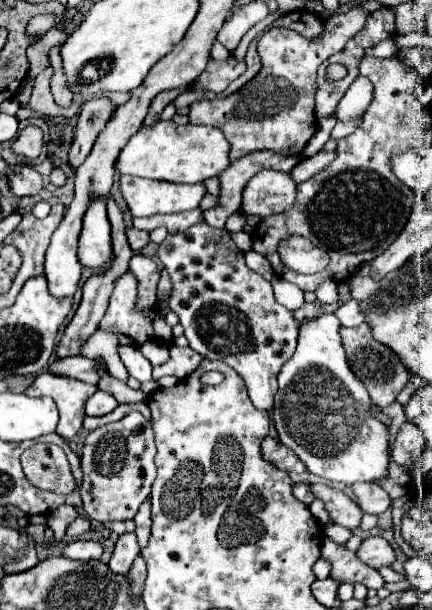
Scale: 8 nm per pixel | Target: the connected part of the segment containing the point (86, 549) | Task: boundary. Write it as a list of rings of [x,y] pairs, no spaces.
[[[76,540],[76,542],[70,542],[62,548],[62,556],[66,558],[72,558],[72,560],[82,560],[82,562],[88,562],[88,560],[100,560],[102,556],[102,546],[98,542],[84,542],[84,540]]]

